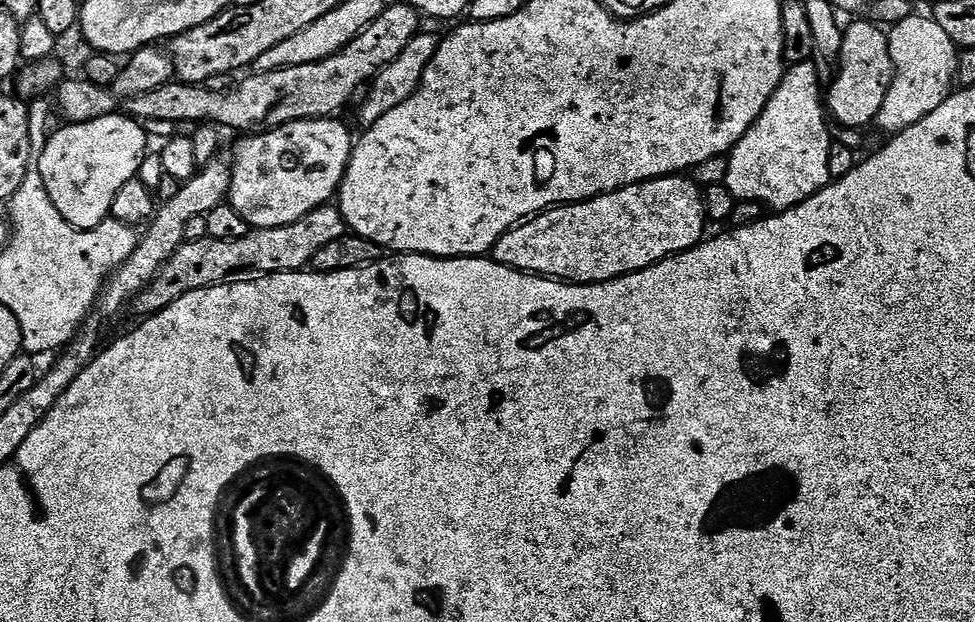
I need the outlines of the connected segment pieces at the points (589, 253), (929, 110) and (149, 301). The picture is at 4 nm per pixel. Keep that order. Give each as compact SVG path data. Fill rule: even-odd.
M684 174L663 176L641 184L631 184L593 200L547 209L521 223L492 247L490 256L498 264L517 268L534 276L563 280L573 284L601 284L632 272L654 266L668 256L689 252L705 239L704 194L695 179Z
M913 14L893 25L887 37L893 68L892 80L874 122L887 134L895 134L916 125L927 114L932 114L951 95L959 57L956 44L936 19L930 16L926 18Z
M335 203L323 204L308 212L298 222L281 228L257 228L249 231L246 238L238 242L218 242L211 238L190 240L183 244L160 273L152 279L151 284L136 297L134 309L137 317L155 316L178 298L194 290L212 288L229 279L231 272L236 274L271 274L274 272L298 272L311 265L314 254L322 250L329 242L335 242L346 235L344 215Z

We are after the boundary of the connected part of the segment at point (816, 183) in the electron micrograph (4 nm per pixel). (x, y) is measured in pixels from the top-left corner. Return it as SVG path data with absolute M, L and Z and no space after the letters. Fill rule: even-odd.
M807 60L791 65L785 71L778 90L774 90L770 102L766 102L754 126L746 130L743 138L728 153L728 169L723 184L728 187L730 194L734 194L736 201L763 204L765 209L773 213L784 212L806 202L806 198L818 194L832 180L830 146L834 142L834 136L828 133L828 124L830 125L830 120L826 115L825 101L822 99L822 81L816 73L815 63Z

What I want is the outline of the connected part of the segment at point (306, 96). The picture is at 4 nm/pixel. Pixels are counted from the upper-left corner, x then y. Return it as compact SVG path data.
M403 2L396 4L389 3L384 13L374 22L370 22L353 40L346 45L340 52L308 65L290 66L289 68L278 68L273 72L257 71L257 76L248 76L244 81L233 83L232 89L222 94L211 93L206 86L195 84L184 84L181 82L169 82L158 86L158 90L150 90L146 94L138 94L127 101L127 115L141 121L149 122L153 120L156 124L188 124L191 120L196 122L207 122L212 126L219 126L221 129L233 128L240 134L256 134L261 130L269 128L281 128L290 122L299 120L323 120L335 117L336 112L340 112L352 100L352 95L363 89L365 85L373 81L379 75L381 69L394 62L407 44L411 42L413 36L421 31L421 13L414 11L410 6Z

